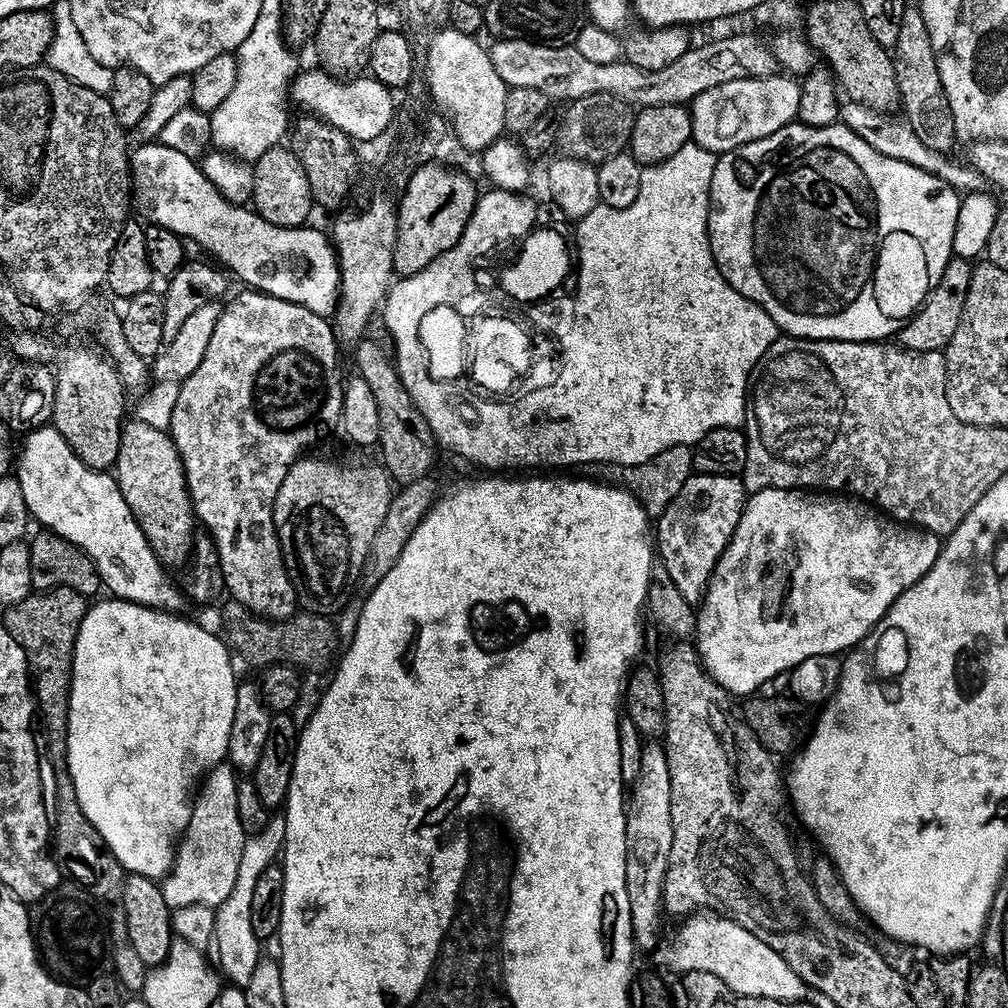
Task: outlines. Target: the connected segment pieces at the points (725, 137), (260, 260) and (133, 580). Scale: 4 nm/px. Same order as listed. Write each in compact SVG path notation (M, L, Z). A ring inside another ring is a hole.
M784 74L769 76L766 80L739 80L706 90L690 105L692 138L706 150L723 154L733 152L750 142L770 138L778 130L797 123L800 114L801 85Z
M161 142L145 144L137 149L130 156L134 204L135 207L136 204L140 207L141 214L145 216L143 219L149 225L165 228L185 241L193 240L194 243L201 244L210 253L218 256L249 289L297 304L325 318L333 315L340 289L340 264L336 261L336 249L325 233L323 236L313 226L279 228L262 219L259 212L231 204L208 181L207 174L197 161Z
M54 427L29 432L23 440L24 453L19 453L14 475L22 486L29 517L35 523L37 520L41 529L81 548L95 562L99 579L115 599L179 613L186 604L185 597L172 585L171 575L154 554L130 506L126 506L115 475L87 468Z

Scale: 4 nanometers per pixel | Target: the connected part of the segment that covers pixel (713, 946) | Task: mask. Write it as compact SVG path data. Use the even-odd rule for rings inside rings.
M708 910L701 913L701 916L689 915L683 921L685 924L677 930L672 940L672 948L660 946L655 949L657 969L669 968L679 974L714 974L714 978L730 986L730 990L740 996L784 1000L790 1006L795 1005L795 1000L804 1000L809 995L808 985L802 982L798 974L794 974L794 970L790 970L780 955L770 950L766 942L750 934L750 930L741 924L729 920L727 915L713 914Z

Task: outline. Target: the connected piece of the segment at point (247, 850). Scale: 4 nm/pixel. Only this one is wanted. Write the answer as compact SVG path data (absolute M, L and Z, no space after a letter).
M278 820L268 824L262 835L245 841L234 891L216 910L214 948L219 952L218 960L221 964L219 967L225 979L235 987L245 988L248 986L251 975L254 974L254 969L262 958L262 952L260 952L262 942L254 934L254 928L251 925L251 901L254 899L254 889L258 886L258 879L262 876L263 871L281 857L285 838L286 826L283 821Z

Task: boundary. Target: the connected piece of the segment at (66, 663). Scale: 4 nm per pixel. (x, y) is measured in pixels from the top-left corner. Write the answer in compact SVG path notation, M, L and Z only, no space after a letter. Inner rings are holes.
M58 588L51 592L41 592L39 594L33 594L28 599L22 601L21 604L16 604L9 607L2 616L2 622L10 630L10 634L14 637L17 642L22 646L22 650L26 650L28 655L28 666L32 673L32 678L34 681L34 696L38 701L38 712L42 717L44 716L44 724L48 727L48 752L52 757L47 757L46 764L52 767L52 776L56 779L56 808L54 804L54 859L57 864L60 865L61 873L69 881L75 882L80 885L80 887L85 888L87 892L92 896L93 900L97 902L103 902L103 900L109 900L110 903L119 905L124 899L124 881L126 879L126 873L124 867L118 862L118 858L114 858L114 854L106 846L106 842L102 838L102 834L98 834L98 830L90 822L90 818L86 818L86 814L82 810L82 806L78 802L78 794L74 790L74 782L72 781L72 775L68 769L68 711L70 710L70 698L72 697L72 663L74 662L74 650L76 649L76 639L80 633L80 627L84 621L84 616L88 613L90 604L81 593L75 592L72 588Z

